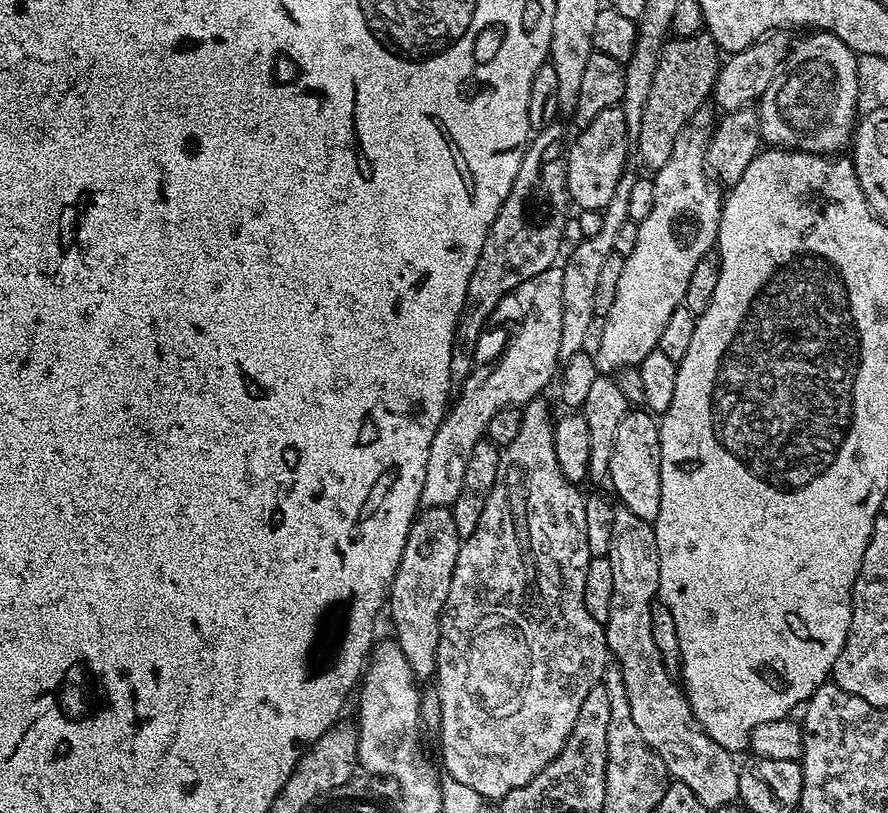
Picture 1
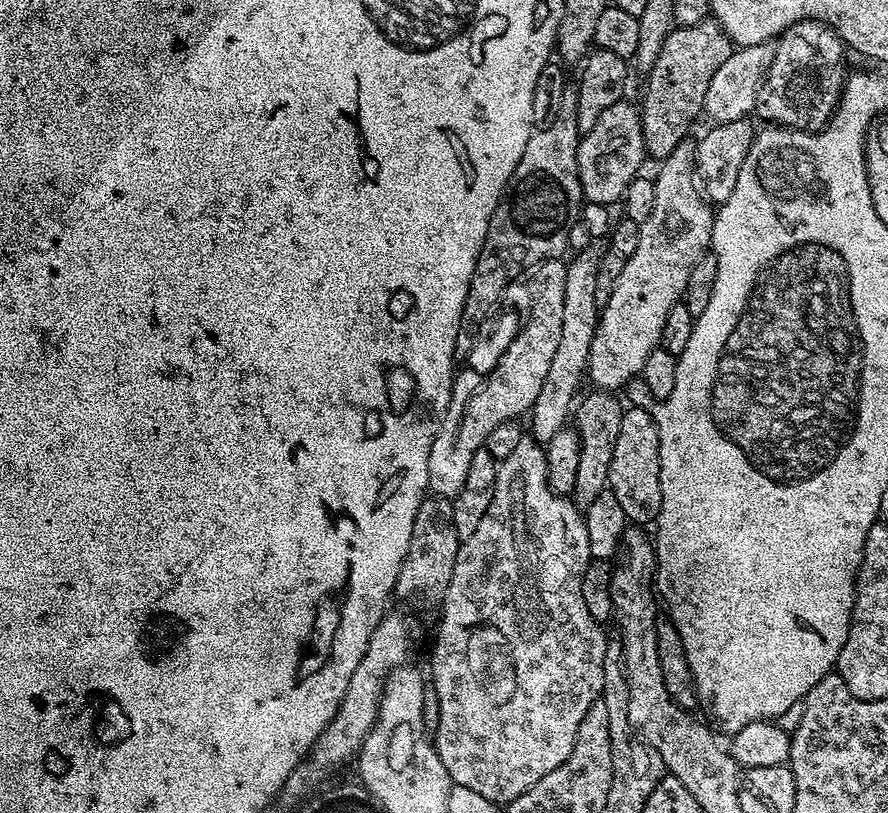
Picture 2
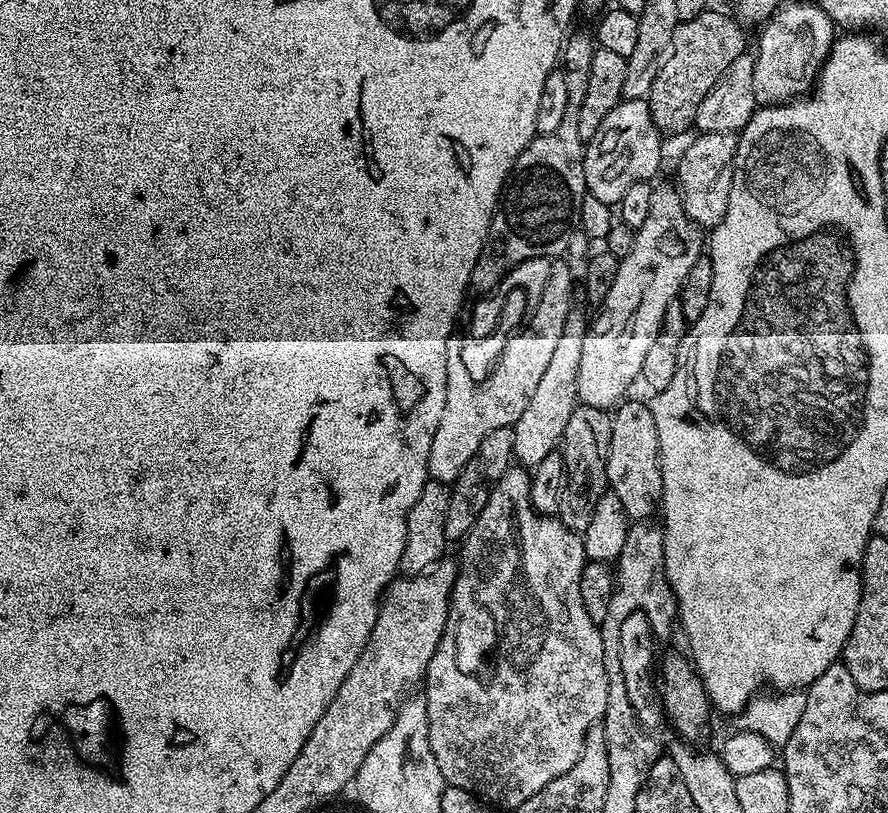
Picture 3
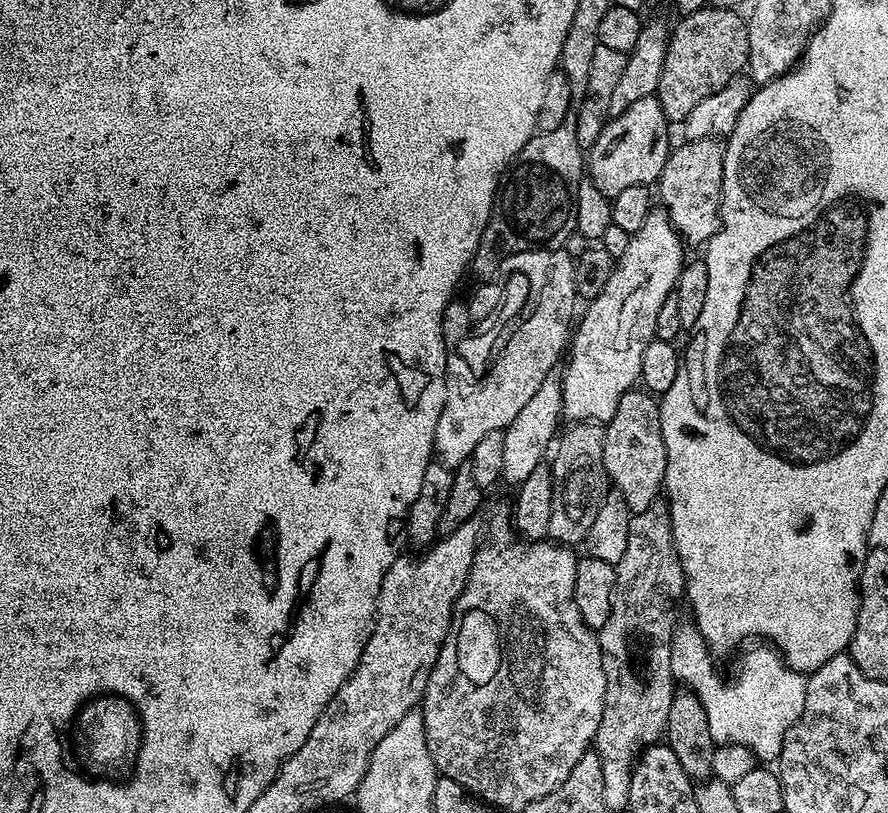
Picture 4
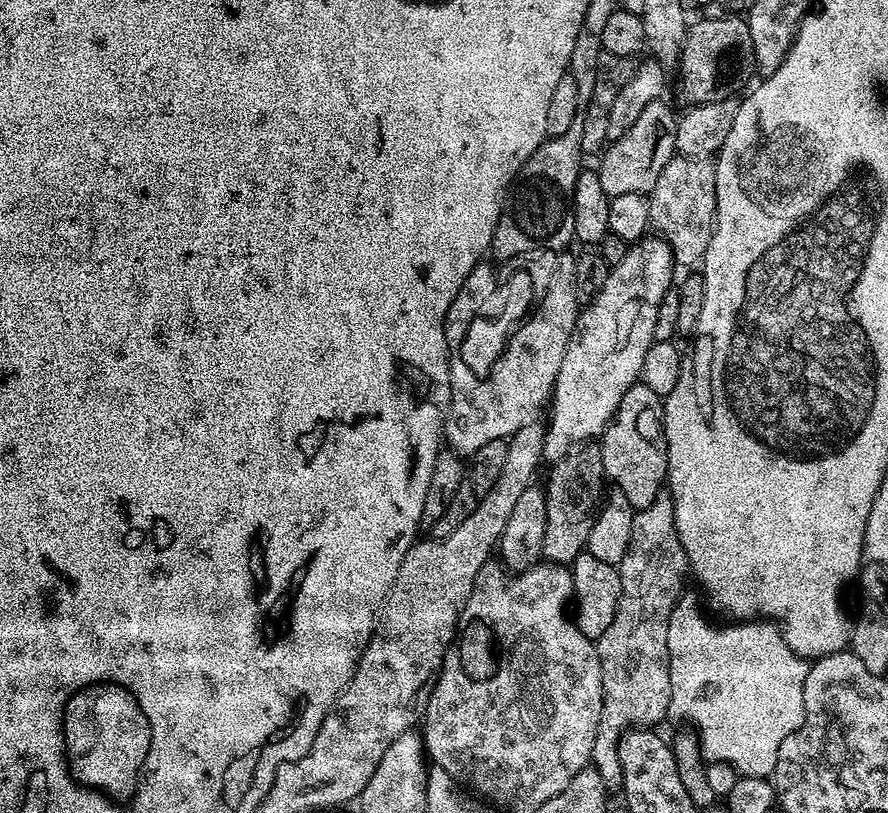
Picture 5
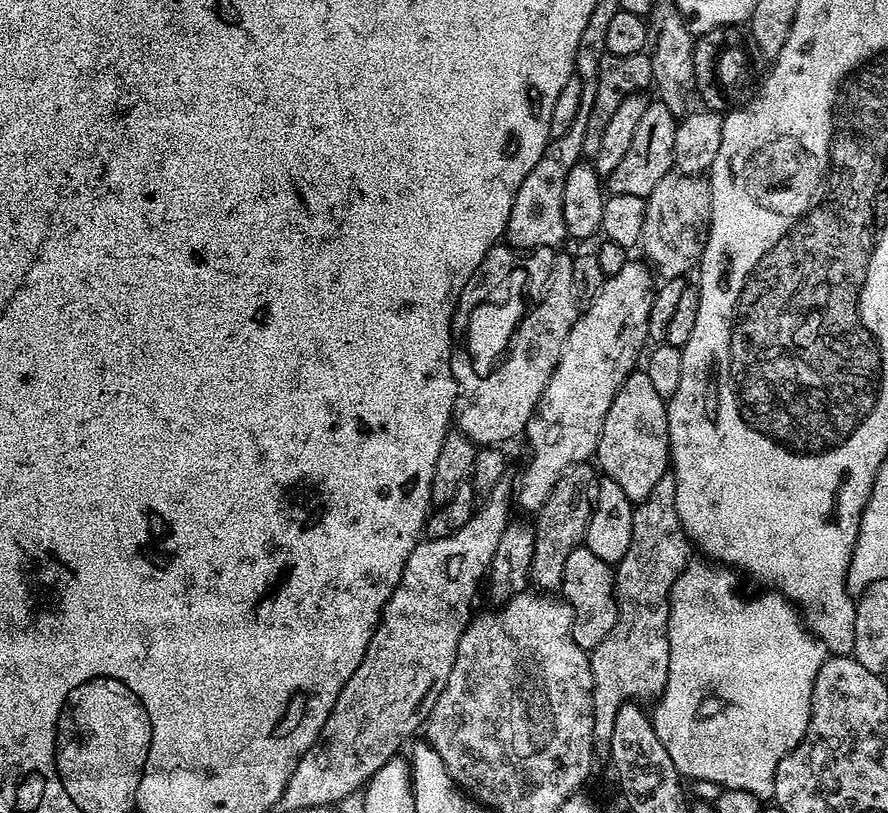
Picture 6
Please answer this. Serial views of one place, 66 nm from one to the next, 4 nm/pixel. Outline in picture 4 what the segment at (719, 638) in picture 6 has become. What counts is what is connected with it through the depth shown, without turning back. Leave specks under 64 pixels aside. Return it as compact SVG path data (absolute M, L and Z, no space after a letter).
M677 623L672 629L670 666L673 677L679 683L681 680L684 683L681 685L694 693L698 702L702 702L706 710L706 722L710 722L713 744L746 746L757 761L775 761L782 750L784 735L790 726L794 726L794 722L798 722L804 709L808 685L805 673L788 667L775 647L760 642L757 648L745 647L739 653L740 661L736 664L732 681L723 680L712 661L715 659L713 653L708 651L708 643L702 638L695 623L687 623Z

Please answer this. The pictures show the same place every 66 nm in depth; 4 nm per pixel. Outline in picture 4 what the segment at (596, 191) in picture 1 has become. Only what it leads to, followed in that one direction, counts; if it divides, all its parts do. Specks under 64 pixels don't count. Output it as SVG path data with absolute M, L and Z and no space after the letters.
M655 96L642 98L622 115L612 116L586 156L586 172L594 186L611 198L630 186L655 185L668 161L668 128L670 122Z

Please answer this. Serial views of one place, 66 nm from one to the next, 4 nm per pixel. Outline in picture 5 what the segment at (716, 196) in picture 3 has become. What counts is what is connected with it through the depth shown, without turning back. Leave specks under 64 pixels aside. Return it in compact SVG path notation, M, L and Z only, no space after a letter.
M673 156L658 174L652 191L647 193L650 228L666 241L677 265L699 265L704 259L712 230L716 226L716 165L708 158Z

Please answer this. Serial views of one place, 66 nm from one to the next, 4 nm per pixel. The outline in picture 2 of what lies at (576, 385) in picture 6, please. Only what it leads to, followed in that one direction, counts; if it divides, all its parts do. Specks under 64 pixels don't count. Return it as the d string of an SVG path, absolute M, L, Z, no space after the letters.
M683 140L674 150L674 154L667 156L659 168L660 173L655 173L654 176L654 210L650 210L650 218L646 218L646 222L640 225L638 250L634 250L634 254L625 259L622 274L618 274L608 303L603 305L594 342L590 346L586 376L600 390L617 390L627 380L632 380L635 376L637 379L643 373L646 358L660 344L662 326L666 326L666 314L670 314L670 306L681 303L686 282L690 279L690 270L694 270L694 262L698 262L698 258L709 251L712 242L714 212L698 187L693 141Z

